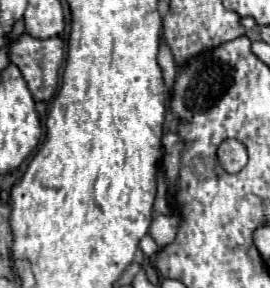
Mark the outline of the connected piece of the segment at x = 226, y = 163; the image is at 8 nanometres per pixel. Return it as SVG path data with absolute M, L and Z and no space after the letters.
M223 140L217 148L217 156L221 166L227 172L239 172L247 164L247 150L239 140Z

